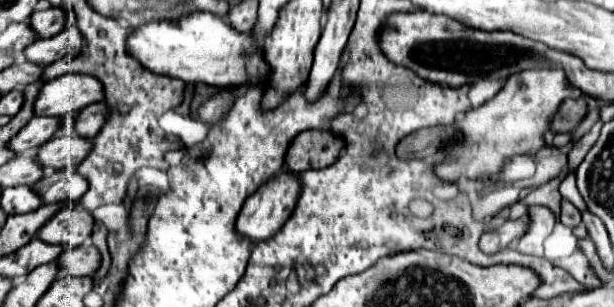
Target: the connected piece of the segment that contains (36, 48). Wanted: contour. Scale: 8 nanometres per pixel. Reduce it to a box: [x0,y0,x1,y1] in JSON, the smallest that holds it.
[23,31,83,65]

